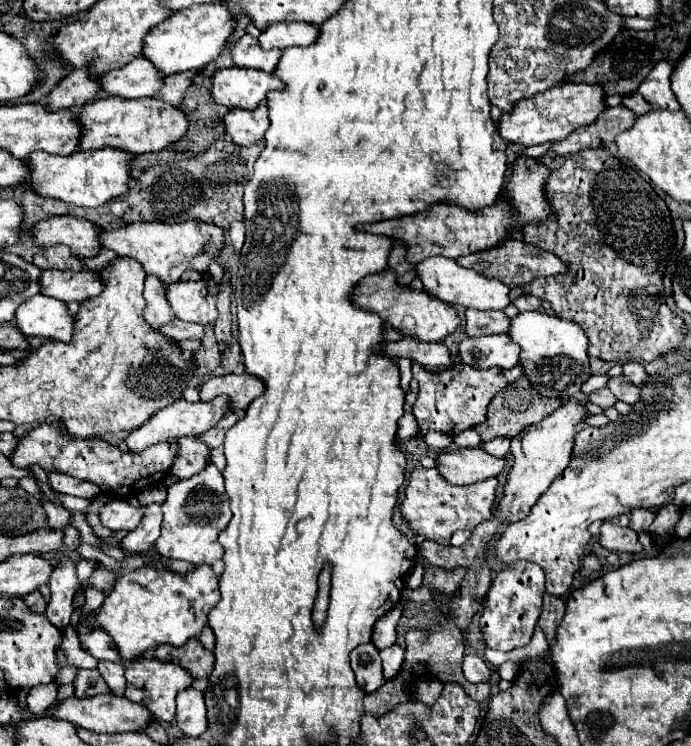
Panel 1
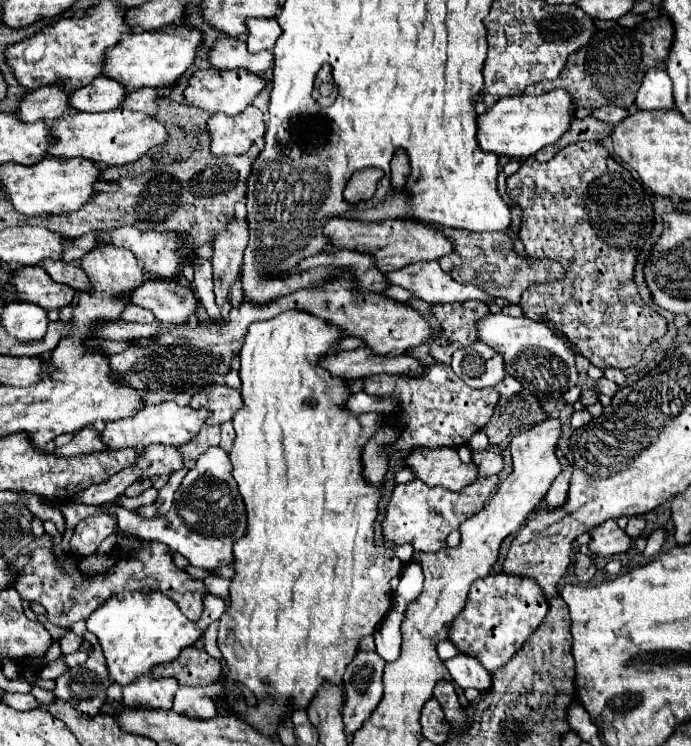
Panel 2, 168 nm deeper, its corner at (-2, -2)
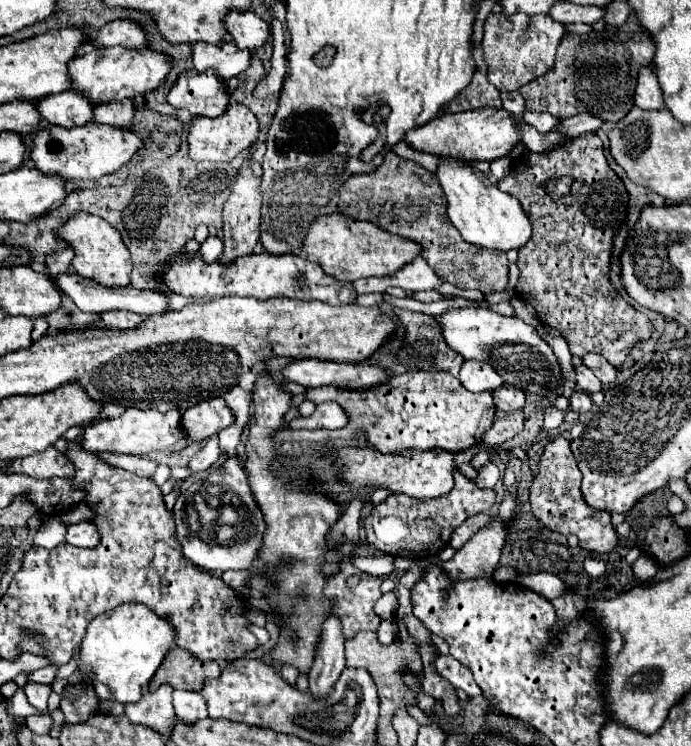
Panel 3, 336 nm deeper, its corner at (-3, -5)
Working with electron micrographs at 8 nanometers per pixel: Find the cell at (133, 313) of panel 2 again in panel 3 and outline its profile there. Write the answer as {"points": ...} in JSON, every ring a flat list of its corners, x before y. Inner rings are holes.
{"points":[[106,311,100,313,100,321,108,329,132,329,142,323,142,317,130,311]]}

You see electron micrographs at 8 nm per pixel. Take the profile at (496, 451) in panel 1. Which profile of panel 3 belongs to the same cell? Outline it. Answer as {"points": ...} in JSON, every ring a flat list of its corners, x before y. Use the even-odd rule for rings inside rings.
{"points":[[486,463,484,469,478,473,478,477,476,477,474,481,476,481,476,485,482,487,482,489,494,489,494,485,498,483,498,479,500,479,498,467,496,467,494,463]]}

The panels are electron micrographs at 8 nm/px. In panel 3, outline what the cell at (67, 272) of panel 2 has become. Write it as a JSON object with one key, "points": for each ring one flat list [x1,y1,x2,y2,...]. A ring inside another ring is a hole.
{"points":[[76,273,58,275,56,283,64,291,64,295,68,295,76,303,76,307,82,309,82,311,104,313,104,311,110,311,110,309,124,309,124,311,138,313,142,317,148,317,152,313,168,311,168,307,166,307,168,305,168,297,164,293,158,293,158,291,140,291,140,289,134,289,130,285,126,285,126,287,102,287,102,285,96,285,94,281,84,279,84,277,76,275]]}

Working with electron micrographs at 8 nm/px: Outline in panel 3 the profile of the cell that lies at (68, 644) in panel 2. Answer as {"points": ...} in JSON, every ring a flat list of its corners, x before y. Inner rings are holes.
{"points":[[24,653,16,659,20,663,20,673,38,670,42,667,46,667,50,662,46,657,35,656,30,653]]}

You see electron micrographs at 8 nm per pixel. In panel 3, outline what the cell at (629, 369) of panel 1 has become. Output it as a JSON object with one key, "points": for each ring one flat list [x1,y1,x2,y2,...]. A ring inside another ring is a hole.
{"points":[[588,353,586,357,582,357,582,363,584,363,586,367,590,367,590,369,594,371,594,375,596,375,604,385,614,383,618,371,616,371,616,367,612,367,602,355,598,355,598,353]]}

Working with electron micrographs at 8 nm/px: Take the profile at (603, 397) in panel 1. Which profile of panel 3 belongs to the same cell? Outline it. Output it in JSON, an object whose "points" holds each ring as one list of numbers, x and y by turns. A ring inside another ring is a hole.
{"points":[[576,391,568,401,570,401,570,409,572,411,578,411,578,413,586,413,592,407,592,399,584,391]]}

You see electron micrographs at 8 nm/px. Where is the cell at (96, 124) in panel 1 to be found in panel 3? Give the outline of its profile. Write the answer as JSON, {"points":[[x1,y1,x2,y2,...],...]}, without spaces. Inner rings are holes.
{"points":[[86,123,84,127,44,127,34,133,34,143,30,157,38,171,46,175,58,175,66,181,70,179,100,179,108,173,118,171,130,157,142,147,142,139,128,129,118,129,100,123]]}

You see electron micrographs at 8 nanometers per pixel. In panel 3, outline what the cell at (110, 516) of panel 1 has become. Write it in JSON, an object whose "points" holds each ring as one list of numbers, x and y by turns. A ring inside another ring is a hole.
{"points":[[82,521,82,523,76,523,76,525,68,527,66,543,74,545,74,547,88,547,88,549,92,549,94,545,100,543,100,535,98,535,96,527,90,521]]}

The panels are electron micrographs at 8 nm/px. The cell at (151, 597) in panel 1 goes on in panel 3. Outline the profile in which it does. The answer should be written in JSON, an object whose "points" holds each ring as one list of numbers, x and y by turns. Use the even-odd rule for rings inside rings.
{"points":[[124,603,90,621,80,643,78,669,92,681,100,703,108,699,120,701,124,705,136,703,142,697,142,687,150,683,152,675,156,673,172,645,174,627,168,621,150,613,146,605]]}

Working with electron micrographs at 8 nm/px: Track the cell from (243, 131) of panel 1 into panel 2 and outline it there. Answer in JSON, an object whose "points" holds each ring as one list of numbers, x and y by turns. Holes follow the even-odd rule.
{"points":[[255,106,245,108,237,116,213,114,207,128,213,154,245,154,257,138,265,136,263,112]]}

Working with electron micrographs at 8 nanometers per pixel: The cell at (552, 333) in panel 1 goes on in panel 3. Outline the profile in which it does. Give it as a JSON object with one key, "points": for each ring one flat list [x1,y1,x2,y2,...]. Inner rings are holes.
{"points":[[466,307,466,309,450,309,442,315,434,317,440,325,440,333,446,339,446,345,460,353,466,361,486,361,490,363,500,377,522,389,536,395,554,395,560,381,560,363,556,361,554,351,542,341,534,327,526,325,518,317,504,317,490,309,482,307]]}

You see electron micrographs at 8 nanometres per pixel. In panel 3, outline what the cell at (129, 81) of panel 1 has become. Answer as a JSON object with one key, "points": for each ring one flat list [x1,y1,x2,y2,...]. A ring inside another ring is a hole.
{"points":[[72,89,44,97,34,105,38,107,38,113,46,123,66,129,86,125,92,119,92,109,94,109,94,105,84,95]]}

